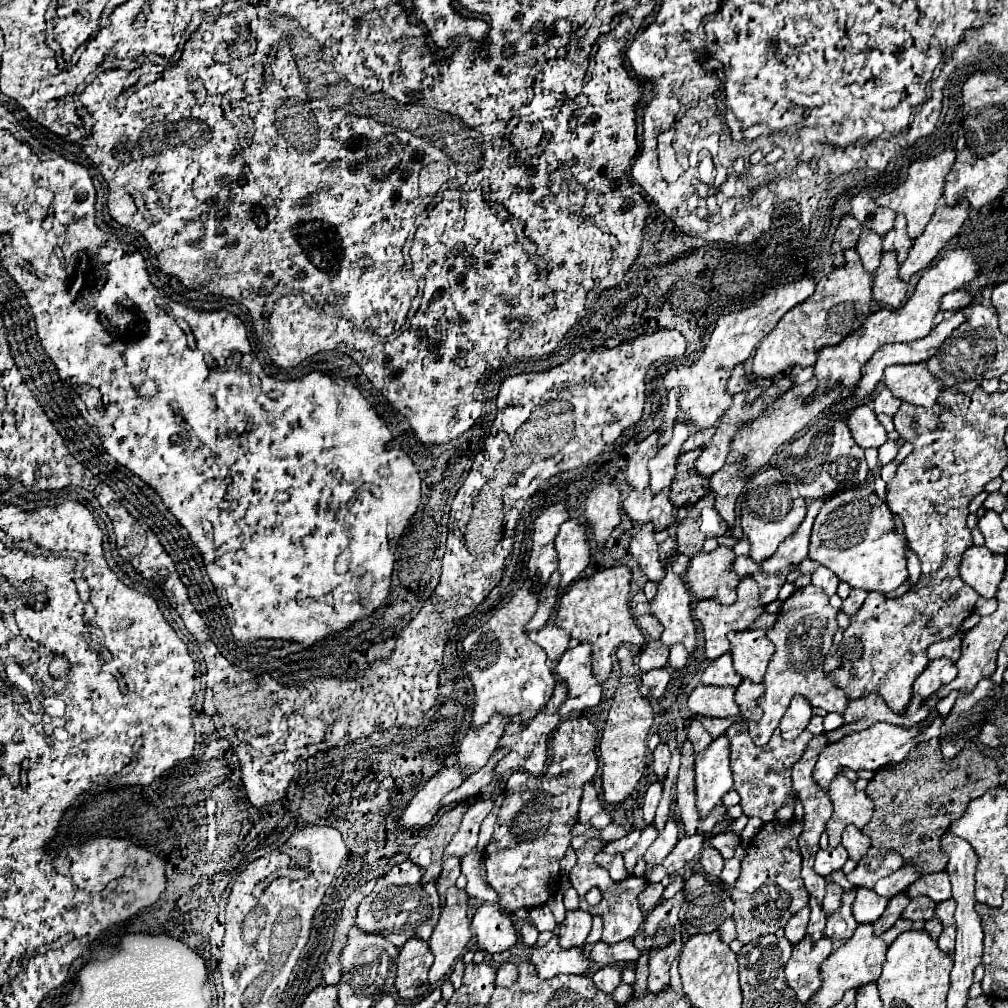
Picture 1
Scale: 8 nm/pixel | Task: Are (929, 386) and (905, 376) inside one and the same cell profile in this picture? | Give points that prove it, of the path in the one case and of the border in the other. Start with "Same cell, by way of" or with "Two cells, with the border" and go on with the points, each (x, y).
Same cell, by way of (921, 383)

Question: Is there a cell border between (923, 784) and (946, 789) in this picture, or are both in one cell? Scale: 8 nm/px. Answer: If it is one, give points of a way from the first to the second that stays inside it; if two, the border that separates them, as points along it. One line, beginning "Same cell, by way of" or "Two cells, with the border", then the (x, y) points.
Same cell, by way of (935, 792)

